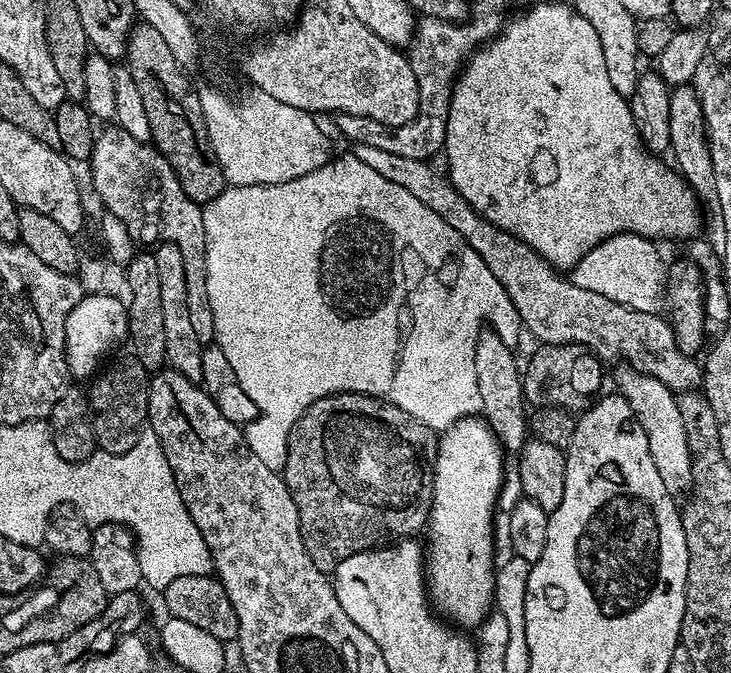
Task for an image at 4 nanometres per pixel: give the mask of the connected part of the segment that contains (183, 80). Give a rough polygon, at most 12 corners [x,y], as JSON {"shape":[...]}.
{"shape":[[153,26],[126,67],[154,146],[206,205],[225,190],[200,92]]}

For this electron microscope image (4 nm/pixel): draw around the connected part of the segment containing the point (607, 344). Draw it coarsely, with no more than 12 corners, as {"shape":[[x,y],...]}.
{"shape":[[354,154],[450,222],[541,345],[621,356],[677,394],[701,365],[671,323],[584,290],[486,222],[429,161]]}

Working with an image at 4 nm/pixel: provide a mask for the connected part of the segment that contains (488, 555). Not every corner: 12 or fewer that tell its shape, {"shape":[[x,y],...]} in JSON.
{"shape":[[479,415],[439,433],[426,587],[475,629],[494,604],[504,459]]}

